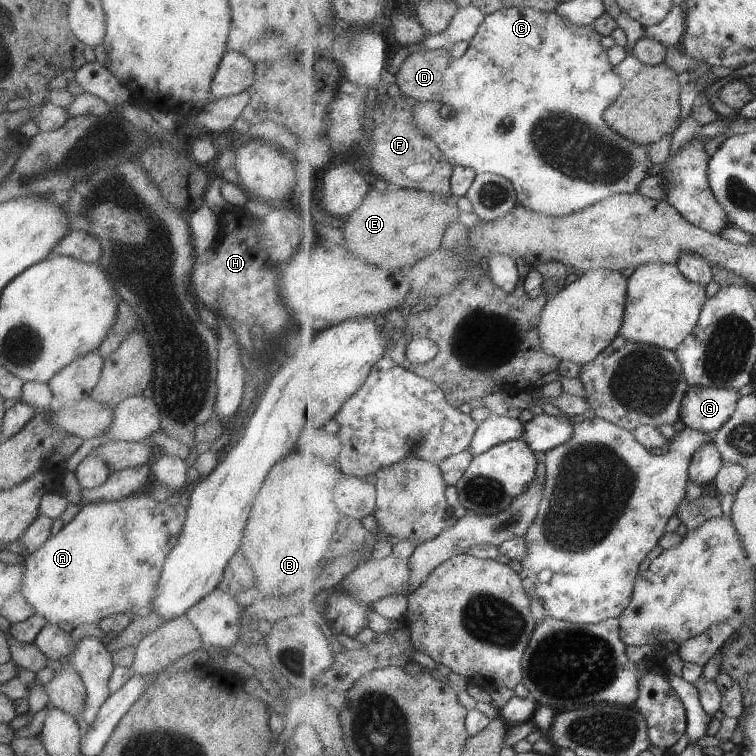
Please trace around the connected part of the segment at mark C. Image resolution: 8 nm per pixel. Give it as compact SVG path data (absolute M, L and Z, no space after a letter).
M510 7L500 9L489 14L478 34L471 40L468 52L459 59L454 60L446 74L446 104L456 106L456 116L452 118L441 117L439 110L443 105L440 101L418 101L414 103L414 124L421 128L429 137L432 137L441 148L446 158L455 166L464 165L475 168L480 173L496 173L509 178L518 189L521 204L535 211L563 217L601 200L620 193L638 193L640 186L650 175L652 160L650 160L649 145L638 144L628 137L622 136L612 128L605 119L607 107L612 101L621 97L625 87L625 80L615 71L610 62L608 49L602 46L602 34L594 25L577 25L568 20L558 11L543 11L535 8Z

